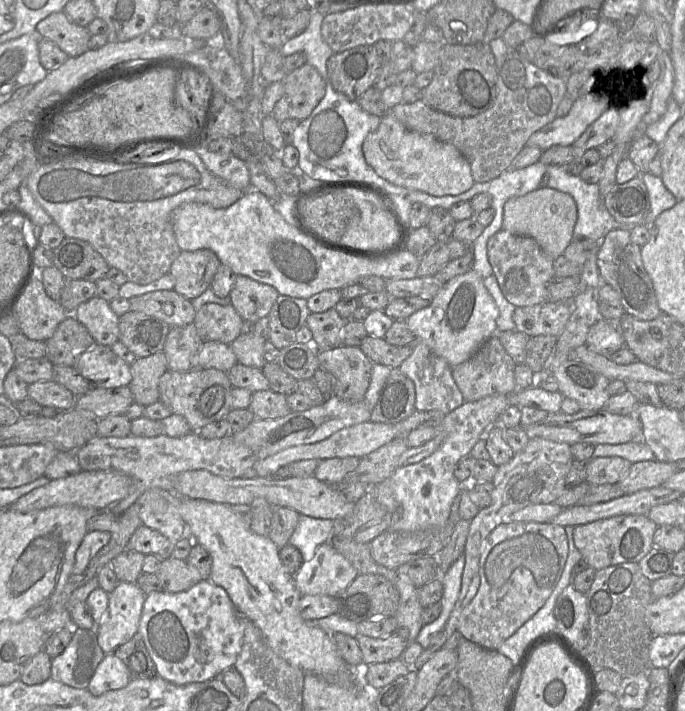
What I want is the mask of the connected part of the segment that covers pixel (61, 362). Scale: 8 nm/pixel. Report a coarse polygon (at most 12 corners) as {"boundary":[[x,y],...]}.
{"boundary":[[68,315],[45,343],[54,366],[71,367],[95,344]]}

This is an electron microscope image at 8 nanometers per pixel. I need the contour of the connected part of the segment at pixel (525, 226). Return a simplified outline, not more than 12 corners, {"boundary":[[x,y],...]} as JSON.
{"boundary":[[552,188],[504,204],[503,229],[553,260],[574,240],[577,206]]}

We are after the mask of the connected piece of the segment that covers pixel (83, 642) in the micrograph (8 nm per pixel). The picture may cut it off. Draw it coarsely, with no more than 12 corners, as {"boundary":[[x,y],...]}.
{"boundary":[[73,628],[50,678],[86,689],[105,655],[96,629]]}

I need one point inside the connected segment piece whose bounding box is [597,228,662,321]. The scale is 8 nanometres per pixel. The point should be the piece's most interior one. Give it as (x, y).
(619, 260)

